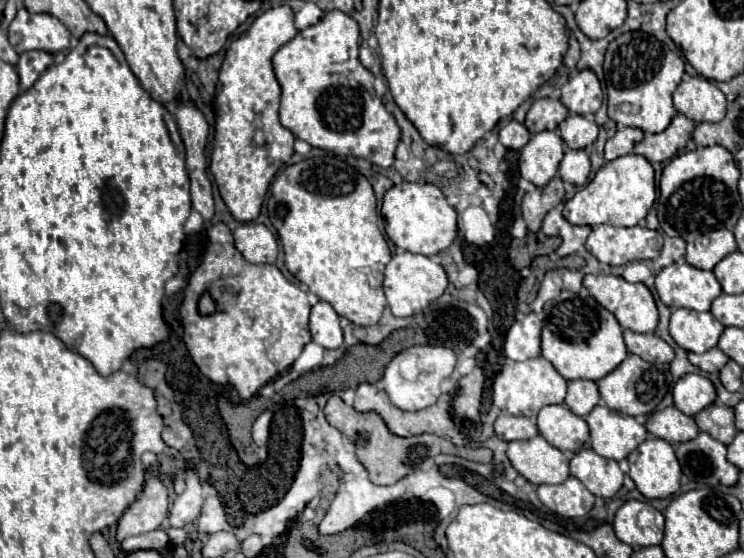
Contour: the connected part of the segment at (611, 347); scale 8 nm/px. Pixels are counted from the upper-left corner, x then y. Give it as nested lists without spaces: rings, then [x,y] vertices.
[[[563,291],[557,299],[545,305],[541,355],[553,363],[553,367],[567,379],[591,379],[599,381],[611,373],[625,357],[627,347],[623,341],[621,325],[615,315],[601,307],[593,297],[579,297]]]

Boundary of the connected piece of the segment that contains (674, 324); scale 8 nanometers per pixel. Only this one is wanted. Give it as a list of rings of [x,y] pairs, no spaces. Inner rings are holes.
[[[675,309],[669,323],[673,341],[685,351],[703,353],[717,345],[723,325],[711,313],[699,313],[693,309]]]

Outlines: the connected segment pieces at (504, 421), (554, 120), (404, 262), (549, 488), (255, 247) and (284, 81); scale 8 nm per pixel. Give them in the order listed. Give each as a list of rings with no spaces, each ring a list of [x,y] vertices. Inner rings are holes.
[[[499,415],[499,419],[495,421],[495,433],[503,439],[503,441],[517,441],[517,439],[531,439],[539,433],[537,427],[537,417],[513,417],[513,415]]]
[[[537,99],[531,109],[527,111],[527,119],[525,119],[525,127],[535,135],[539,131],[555,131],[559,127],[559,123],[569,115],[569,111],[565,109],[565,105],[559,99]]]
[[[399,251],[393,255],[389,265],[385,267],[383,291],[395,317],[411,317],[417,311],[425,309],[431,301],[439,299],[443,291],[447,289],[447,283],[449,283],[447,273],[443,265],[439,265],[435,259],[425,257],[425,255],[415,255],[409,251]]]
[[[569,477],[559,485],[539,485],[537,495],[543,505],[563,517],[583,517],[595,503],[595,495],[591,495],[575,477]]]
[[[241,223],[233,235],[235,247],[249,263],[275,263],[279,253],[277,239],[263,223]]]
[[[329,11],[317,25],[299,31],[289,43],[285,43],[273,55],[273,69],[281,85],[281,125],[291,129],[295,137],[307,141],[311,147],[325,149],[337,155],[355,155],[371,161],[377,167],[389,167],[395,161],[395,150],[401,137],[401,129],[393,115],[385,113],[381,119],[383,103],[373,89],[373,75],[359,61],[359,25],[343,11]]]

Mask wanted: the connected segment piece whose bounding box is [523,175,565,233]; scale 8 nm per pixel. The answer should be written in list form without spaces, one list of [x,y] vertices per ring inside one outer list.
[[[555,175],[545,187],[535,189],[533,193],[527,193],[523,199],[523,219],[527,223],[529,231],[539,231],[543,217],[563,201],[565,189],[559,175]]]

